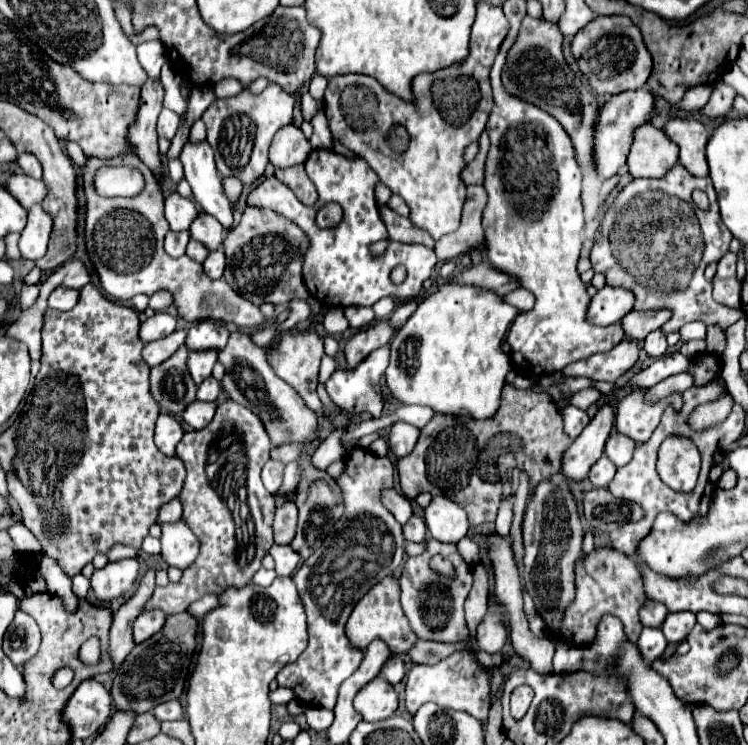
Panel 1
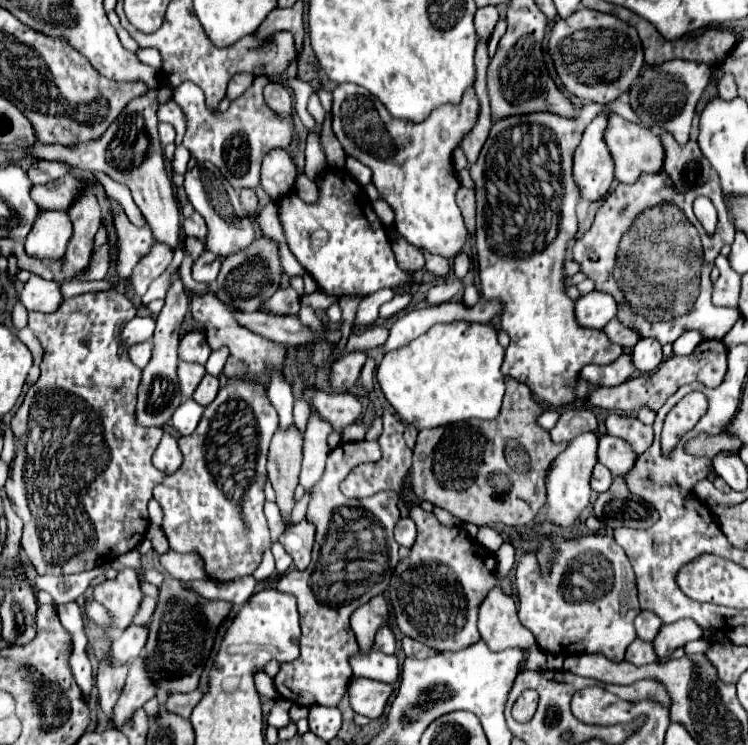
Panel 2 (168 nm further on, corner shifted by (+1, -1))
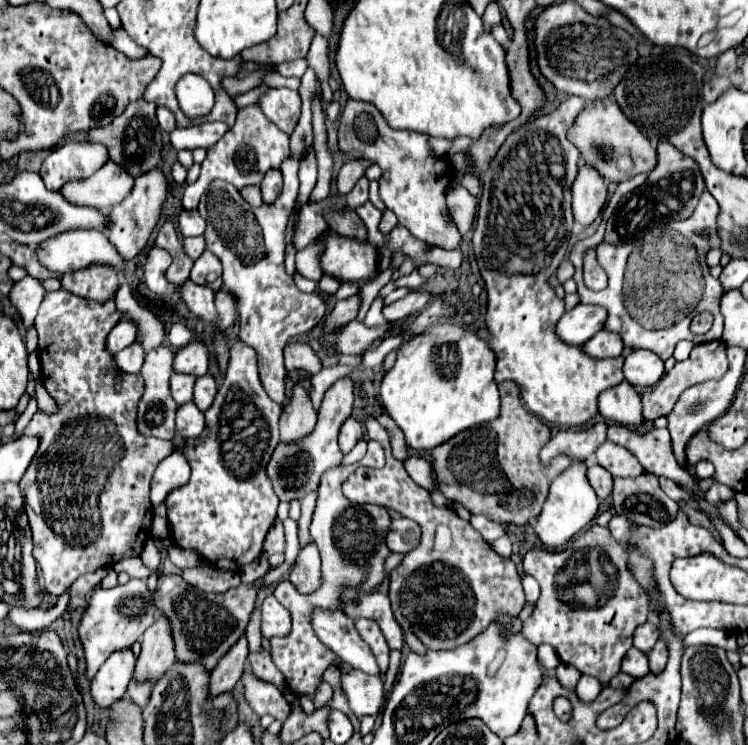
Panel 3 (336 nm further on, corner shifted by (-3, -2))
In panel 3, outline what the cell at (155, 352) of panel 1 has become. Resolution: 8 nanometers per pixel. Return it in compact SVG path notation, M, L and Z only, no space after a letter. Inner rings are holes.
M133 343L133 345L125 347L123 351L115 353L113 359L115 359L115 365L117 365L119 371L137 375L141 371L141 361L145 359L145 353L143 353L143 349L137 343Z

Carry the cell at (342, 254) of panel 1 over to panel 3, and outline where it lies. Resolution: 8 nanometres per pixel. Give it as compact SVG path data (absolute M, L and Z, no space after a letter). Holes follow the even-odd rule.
M325 231L325 253L321 257L323 273L339 281L369 281L377 273L379 255L369 243L341 237L335 231Z

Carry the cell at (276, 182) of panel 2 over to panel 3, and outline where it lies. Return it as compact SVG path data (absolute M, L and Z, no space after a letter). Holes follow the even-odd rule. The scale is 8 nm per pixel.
M271 169L265 179L261 181L261 195L263 195L263 203L271 205L275 203L275 199L281 193L281 185L283 185L283 175L279 169Z

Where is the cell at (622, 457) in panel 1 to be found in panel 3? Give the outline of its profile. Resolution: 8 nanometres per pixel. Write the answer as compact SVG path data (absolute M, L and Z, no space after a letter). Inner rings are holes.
M611 441L601 445L595 455L599 465L605 467L613 477L637 477L645 471L641 463L627 449L613 445Z

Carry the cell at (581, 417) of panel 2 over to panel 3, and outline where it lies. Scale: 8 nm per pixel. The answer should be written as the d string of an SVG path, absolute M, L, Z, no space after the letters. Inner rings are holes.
M597 423L587 431L561 429L549 443L541 449L539 459L543 463L557 455L567 455L573 463L589 463L601 443L607 441L607 425Z

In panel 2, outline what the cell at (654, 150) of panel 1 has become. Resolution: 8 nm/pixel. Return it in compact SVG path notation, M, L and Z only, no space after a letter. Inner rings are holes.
M617 114L609 116L609 124L605 128L605 142L609 144L609 150L613 152L615 160L615 178L625 184L633 184L643 172L657 174L663 168L665 160L665 146L659 136L655 136L649 128L639 126L635 122L629 122Z

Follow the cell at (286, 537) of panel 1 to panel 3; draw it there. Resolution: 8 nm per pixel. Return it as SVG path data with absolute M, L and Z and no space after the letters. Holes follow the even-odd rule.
M295 383L289 403L281 415L281 441L297 441L313 431L317 423L317 411L313 409L307 389Z

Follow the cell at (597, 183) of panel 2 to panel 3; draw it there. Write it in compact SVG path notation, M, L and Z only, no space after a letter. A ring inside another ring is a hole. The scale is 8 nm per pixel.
M581 165L573 183L573 215L583 227L591 225L607 201L607 183L599 173L593 173L589 165Z

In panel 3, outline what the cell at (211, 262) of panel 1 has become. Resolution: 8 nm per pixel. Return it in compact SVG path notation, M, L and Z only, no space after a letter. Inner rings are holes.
M205 251L191 269L191 281L219 291L221 289L221 261L217 261L213 253Z

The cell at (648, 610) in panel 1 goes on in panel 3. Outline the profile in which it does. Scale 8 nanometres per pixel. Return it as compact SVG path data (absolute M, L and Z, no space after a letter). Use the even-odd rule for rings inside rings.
M647 621L645 625L637 627L635 629L635 635L633 635L633 647L637 647L639 651L643 653L649 653L653 649L653 645L659 641L659 633L657 633L657 625L655 621Z

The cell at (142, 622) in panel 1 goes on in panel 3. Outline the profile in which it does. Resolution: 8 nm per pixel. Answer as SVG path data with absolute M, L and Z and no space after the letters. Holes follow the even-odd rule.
M131 649L113 653L91 681L91 697L97 707L111 709L113 703L125 697L129 679L135 669L135 657Z

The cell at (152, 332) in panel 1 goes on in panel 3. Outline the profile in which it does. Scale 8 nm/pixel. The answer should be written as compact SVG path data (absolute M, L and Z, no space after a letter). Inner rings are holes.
M123 317L111 331L109 331L109 337L105 339L105 347L111 355L115 355L117 351L129 347L131 343L135 343L135 335L137 335L137 325Z

